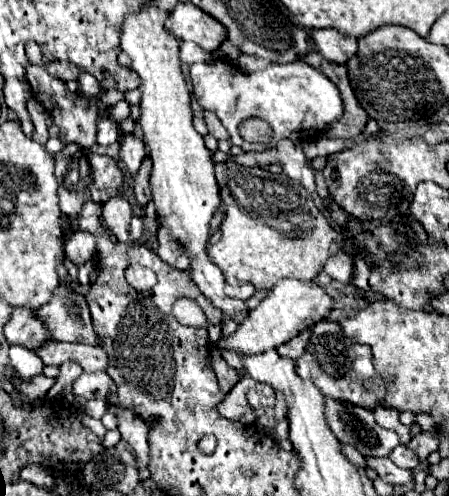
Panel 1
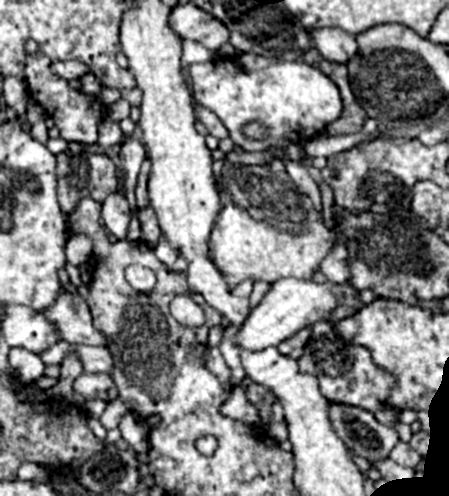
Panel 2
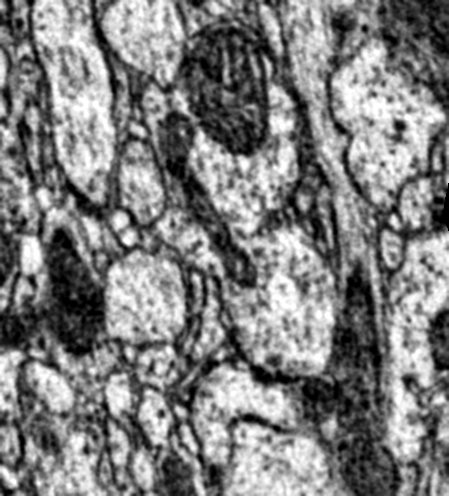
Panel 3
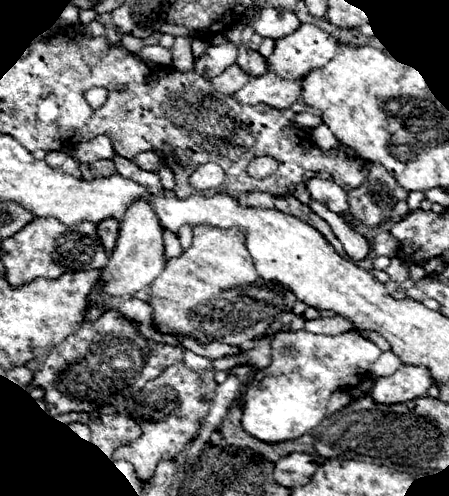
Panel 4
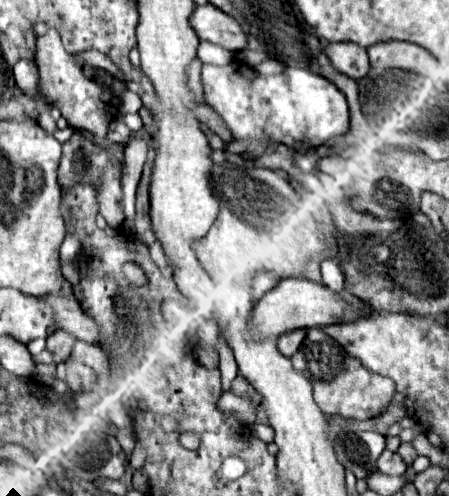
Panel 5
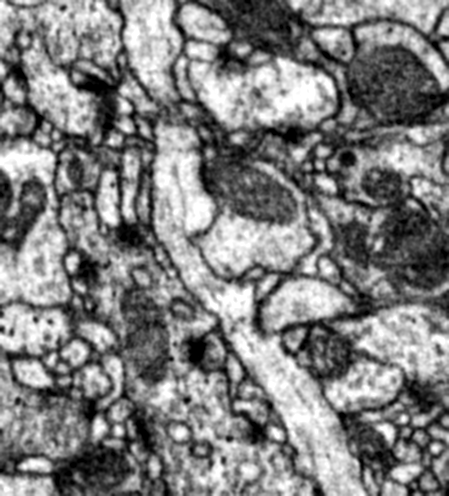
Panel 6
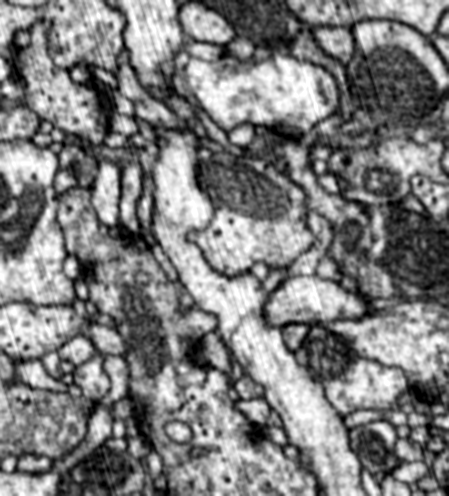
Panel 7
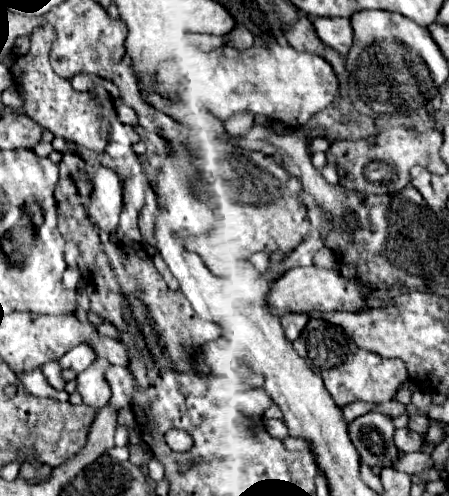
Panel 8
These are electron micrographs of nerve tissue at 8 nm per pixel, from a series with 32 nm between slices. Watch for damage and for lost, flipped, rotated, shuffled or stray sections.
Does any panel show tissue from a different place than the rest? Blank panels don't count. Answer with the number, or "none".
3

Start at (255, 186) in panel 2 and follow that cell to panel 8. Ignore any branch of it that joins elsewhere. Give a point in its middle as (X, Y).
(252, 205)

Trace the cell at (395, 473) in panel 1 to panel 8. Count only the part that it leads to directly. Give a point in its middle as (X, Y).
(416, 464)

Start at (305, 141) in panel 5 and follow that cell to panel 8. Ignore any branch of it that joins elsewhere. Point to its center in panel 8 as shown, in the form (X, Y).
(288, 86)

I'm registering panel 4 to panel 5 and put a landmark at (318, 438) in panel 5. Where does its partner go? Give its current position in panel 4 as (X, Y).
(17, 196)

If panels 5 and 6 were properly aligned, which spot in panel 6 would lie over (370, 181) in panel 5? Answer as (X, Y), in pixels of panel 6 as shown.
(360, 174)

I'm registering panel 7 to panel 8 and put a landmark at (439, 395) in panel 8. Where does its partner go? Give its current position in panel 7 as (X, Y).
(440, 404)

